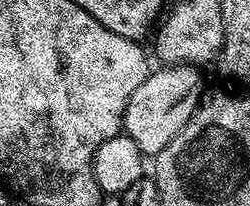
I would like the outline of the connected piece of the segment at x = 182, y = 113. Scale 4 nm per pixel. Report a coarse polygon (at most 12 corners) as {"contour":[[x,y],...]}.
{"contour":[[200,71],[146,75],[122,131],[154,158],[186,125],[203,93]]}

